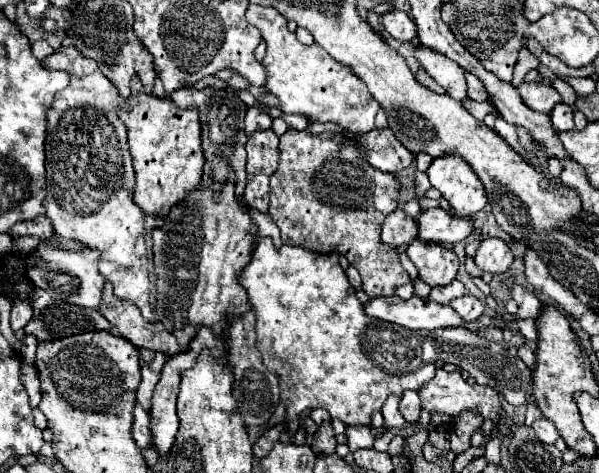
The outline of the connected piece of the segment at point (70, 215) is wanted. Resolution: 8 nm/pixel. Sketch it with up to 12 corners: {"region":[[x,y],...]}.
{"region":[[75,46],[47,112],[45,216],[147,322],[149,258],[117,108]]}

